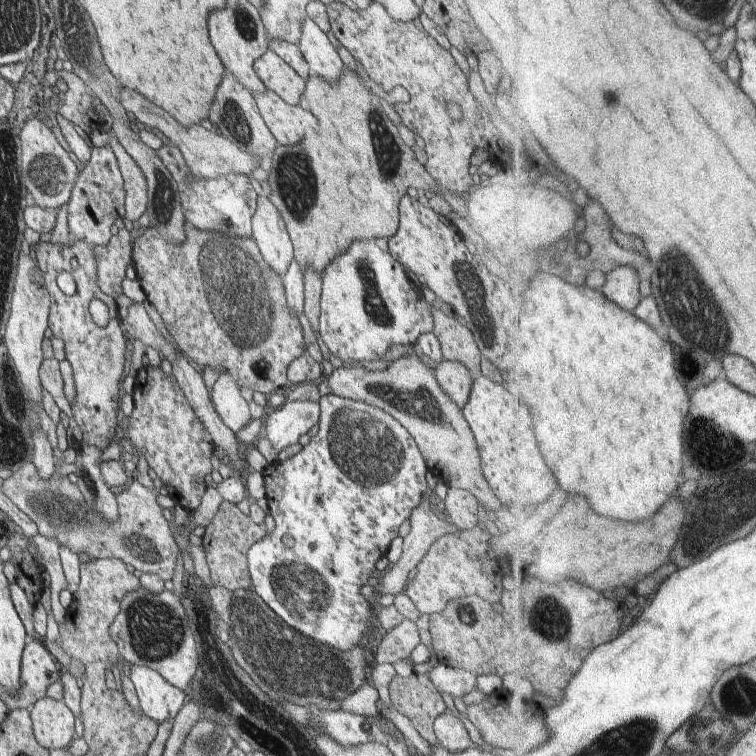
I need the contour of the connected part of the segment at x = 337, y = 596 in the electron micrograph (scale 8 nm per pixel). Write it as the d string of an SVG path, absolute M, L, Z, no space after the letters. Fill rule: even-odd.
M332 394L321 396L318 403L321 415L316 436L312 437L308 445L303 446L296 455L284 462L267 464L262 471L270 515L274 518L275 526L272 533L266 534L265 538L258 540L248 549L246 558L253 589L292 630L297 630L300 634L305 634L306 638L313 638L316 642L321 642L342 652L348 652L348 650L359 646L369 627L372 626L370 622L371 605L362 594L362 587L369 583L375 583L372 572L376 569L376 562L385 556L392 540L398 536L401 524L411 517L412 510L420 504L422 494L428 488L426 474L429 469L412 435L401 425L399 420L382 409L362 401L345 399ZM282 538L290 538L290 542L294 542L294 546L290 546L290 550L286 550L286 546L282 544Z

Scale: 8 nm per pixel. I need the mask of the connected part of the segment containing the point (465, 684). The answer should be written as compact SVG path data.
M440 663L426 675L436 689L442 694L450 694L453 698L463 697L477 688L477 677L462 667L451 667L445 663Z

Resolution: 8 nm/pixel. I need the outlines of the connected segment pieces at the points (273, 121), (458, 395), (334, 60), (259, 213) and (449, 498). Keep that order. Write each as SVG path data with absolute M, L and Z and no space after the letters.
M266 90L266 92L255 93L255 100L258 106L258 110L268 126L268 130L272 133L272 136L280 142L280 144L298 144L302 142L302 138L306 136L309 129L316 130L319 128L319 122L310 111L304 110L299 104L292 106L287 102L284 102L274 91Z
M446 359L440 362L435 372L440 388L449 396L450 400L460 408L466 406L476 375L472 375L472 372L461 362Z
M306 17L302 22L299 42L300 52L308 62L310 73L320 76L328 82L336 82L346 67L338 55L337 48L332 46L325 32L318 25Z
M269 196L257 197L252 234L267 266L282 278L294 259L294 250L284 218Z
M450 487L445 500L445 514L458 530L468 530L483 518L478 515L478 500L467 490Z

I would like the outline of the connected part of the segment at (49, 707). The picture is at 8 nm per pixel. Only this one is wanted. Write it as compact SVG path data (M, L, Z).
M45 696L29 708L29 713L36 742L49 750L71 746L76 737L75 716L63 700L58 701Z

